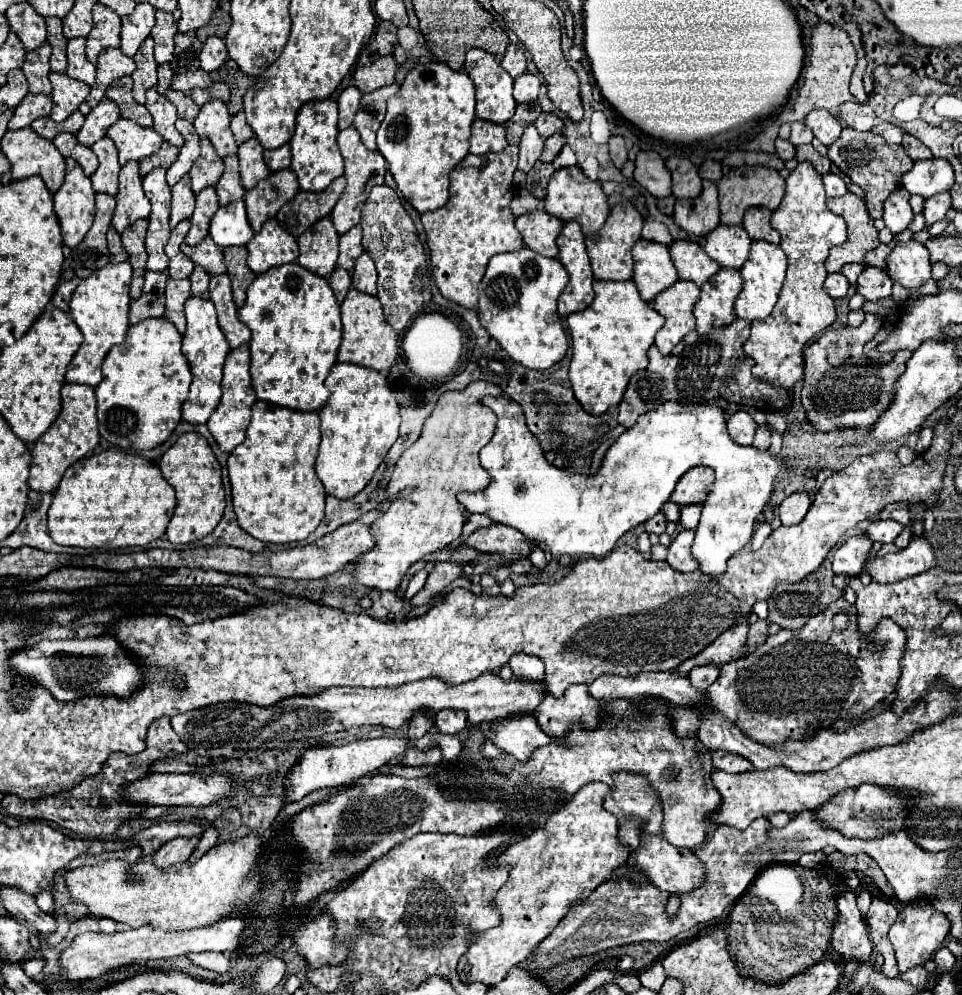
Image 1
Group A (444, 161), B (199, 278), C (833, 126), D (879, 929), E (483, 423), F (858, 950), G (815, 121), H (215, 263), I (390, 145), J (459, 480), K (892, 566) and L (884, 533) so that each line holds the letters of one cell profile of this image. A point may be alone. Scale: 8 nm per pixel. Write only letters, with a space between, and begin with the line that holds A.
A I
B
C G
D
E J
F
H
K
L

